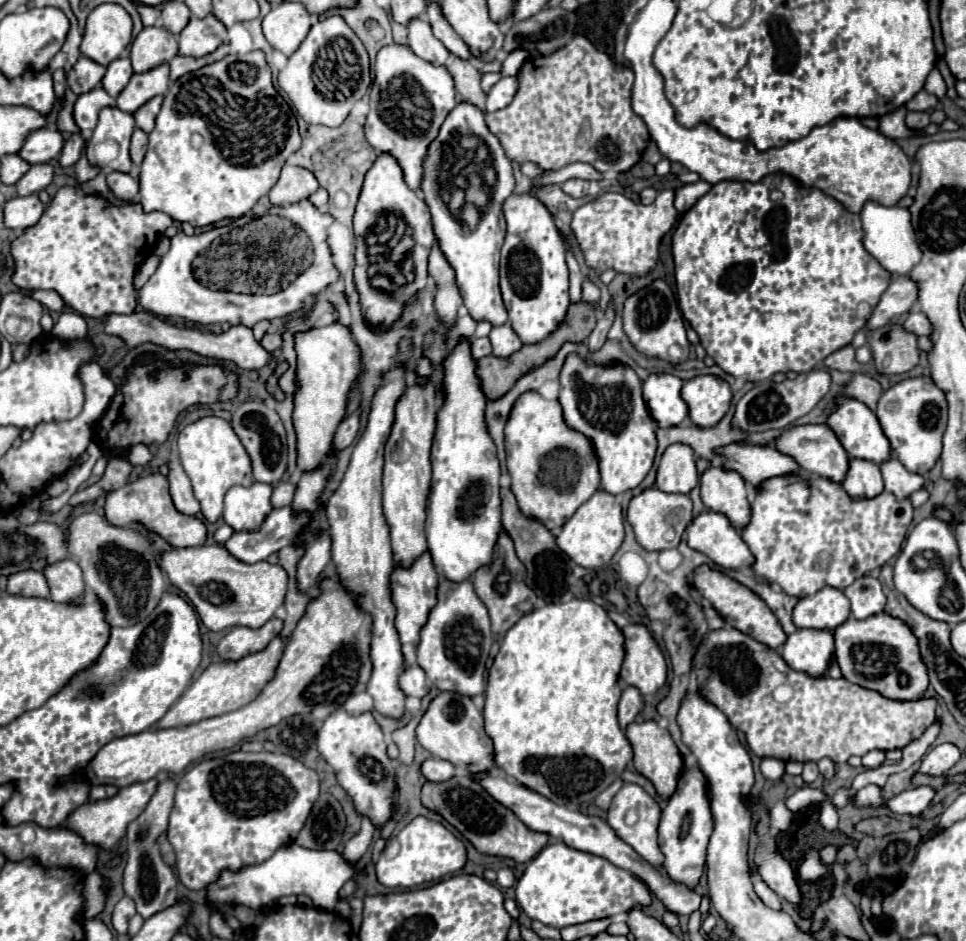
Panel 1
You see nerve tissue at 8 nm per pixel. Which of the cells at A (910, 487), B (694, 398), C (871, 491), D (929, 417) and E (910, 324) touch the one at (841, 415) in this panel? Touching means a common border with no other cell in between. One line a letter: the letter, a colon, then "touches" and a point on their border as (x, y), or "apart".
A: touches (886, 461)
B: apart
C: touches (865, 461)
D: touches (884, 434)
E: apart

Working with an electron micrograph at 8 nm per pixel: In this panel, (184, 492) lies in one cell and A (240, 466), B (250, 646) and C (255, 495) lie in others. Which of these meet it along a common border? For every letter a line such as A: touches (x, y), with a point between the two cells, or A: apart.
A: touches (190, 481)
B: apart
C: apart

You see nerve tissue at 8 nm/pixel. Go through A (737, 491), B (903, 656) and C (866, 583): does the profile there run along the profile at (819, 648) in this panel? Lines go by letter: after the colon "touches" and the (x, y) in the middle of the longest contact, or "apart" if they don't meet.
A: apart
B: touches (834, 644)
C: apart

